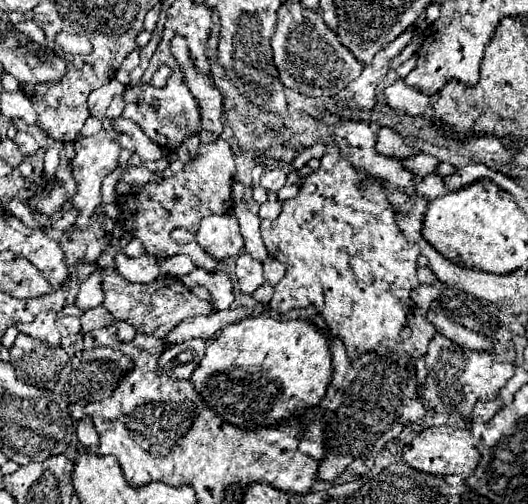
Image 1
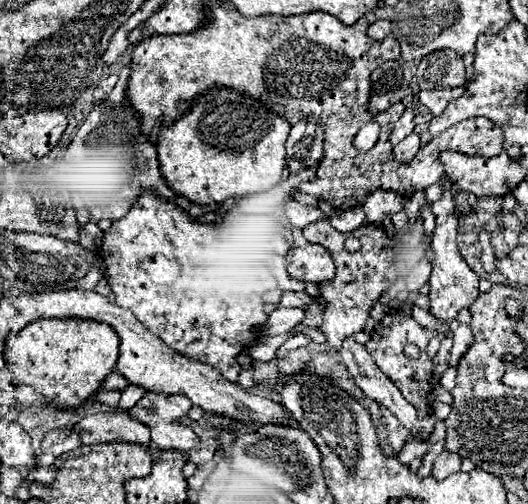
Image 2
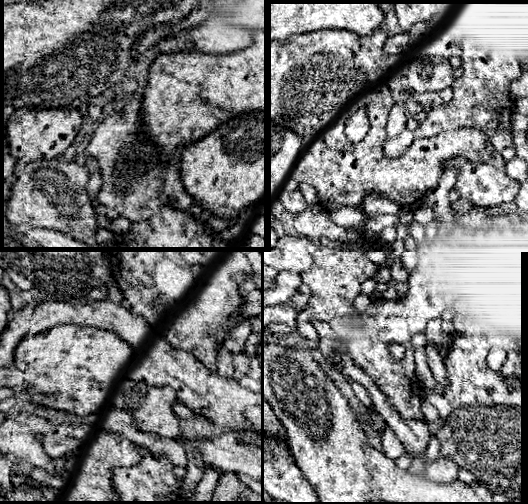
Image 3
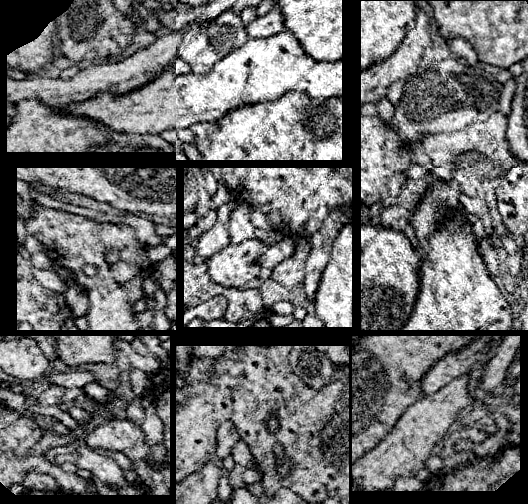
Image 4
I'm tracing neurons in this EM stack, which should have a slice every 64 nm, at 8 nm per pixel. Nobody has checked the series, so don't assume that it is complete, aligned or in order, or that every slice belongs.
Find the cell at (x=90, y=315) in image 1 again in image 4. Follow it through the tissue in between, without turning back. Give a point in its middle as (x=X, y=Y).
(x=241, y=457)

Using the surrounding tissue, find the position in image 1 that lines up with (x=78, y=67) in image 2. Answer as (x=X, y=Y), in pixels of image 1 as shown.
(x=378, y=497)

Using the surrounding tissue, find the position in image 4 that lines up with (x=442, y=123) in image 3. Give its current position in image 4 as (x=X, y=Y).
(x=199, y=482)

